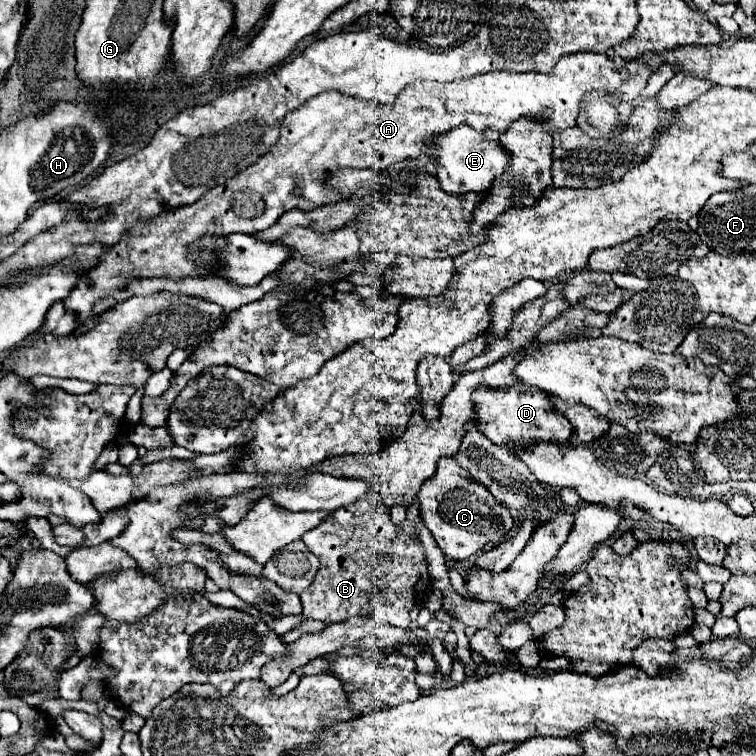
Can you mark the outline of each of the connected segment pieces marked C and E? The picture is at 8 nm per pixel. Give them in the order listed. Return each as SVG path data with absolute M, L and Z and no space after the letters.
M441 458L437 462L437 474L421 486L421 518L435 538L437 546L447 558L465 560L473 554L481 554L495 546L511 528L513 518L509 510L493 498L485 486L475 482L455 458Z
M461 124L445 134L437 134L433 140L425 142L431 150L427 156L437 162L435 178L443 192L463 196L467 192L487 192L491 182L501 176L509 164L509 154L501 148L499 142L489 142L485 136L477 130L473 130L467 124Z

